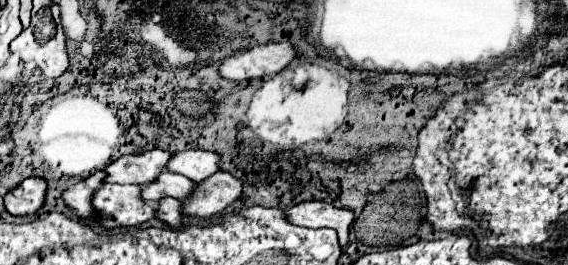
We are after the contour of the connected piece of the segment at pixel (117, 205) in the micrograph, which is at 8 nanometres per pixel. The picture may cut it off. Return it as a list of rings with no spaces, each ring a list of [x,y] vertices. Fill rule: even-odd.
[[[135,184],[101,186],[93,196],[93,206],[97,210],[97,222],[103,228],[137,226],[155,218],[155,204],[143,200],[141,186]]]

